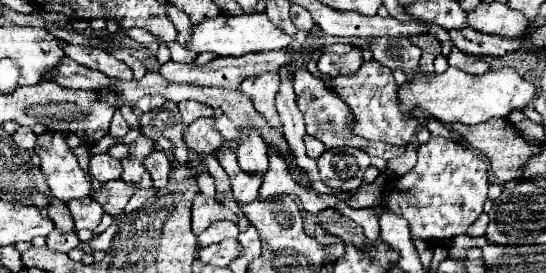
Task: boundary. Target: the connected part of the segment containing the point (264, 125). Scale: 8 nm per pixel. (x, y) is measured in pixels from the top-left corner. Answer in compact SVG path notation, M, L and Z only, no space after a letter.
M171 83L171 85L165 85L165 99L171 99L171 101L175 101L175 97L183 97L183 99L195 99L195 101L201 101L201 103L207 103L207 105L211 105L213 107L213 111L215 111L215 119L217 119L217 131L221 131L221 135L227 139L227 141L237 141L239 137L241 137L241 129L257 129L259 131L259 135L263 137L263 141L265 141L265 145L271 149L277 149L279 151L279 155L285 159L285 163L287 163L287 167L289 167L289 171L291 173L297 173L299 177L301 177L301 181L307 185L307 189L313 189L311 187L311 183L309 183L309 175L305 175L305 171L301 171L299 167L297 167L297 161L293 159L293 153L289 151L289 143L285 141L285 137L275 129L275 127L271 127L257 111L255 111L255 107L253 107L253 103L251 103L251 99L245 95L245 93L241 93L239 89L237 91L227 91L227 89L217 89L217 87L197 87L197 85L175 85L175 83Z

